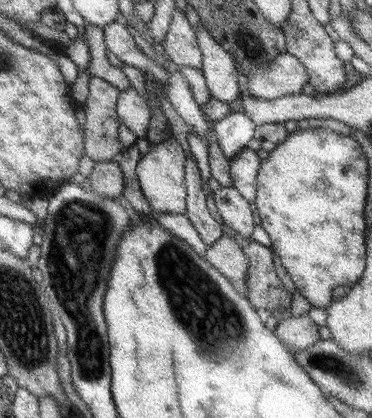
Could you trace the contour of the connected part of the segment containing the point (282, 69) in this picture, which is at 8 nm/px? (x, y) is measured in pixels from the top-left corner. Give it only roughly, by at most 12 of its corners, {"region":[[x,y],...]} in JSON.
{"region":[[286,52],[251,70],[246,94],[274,100],[298,94],[304,65]]}

